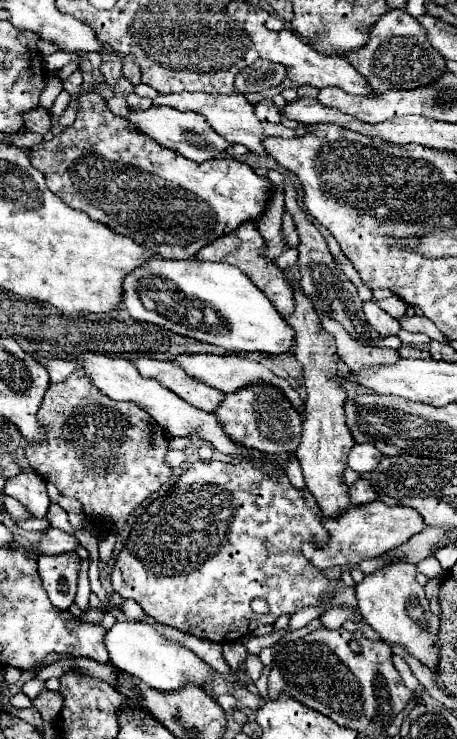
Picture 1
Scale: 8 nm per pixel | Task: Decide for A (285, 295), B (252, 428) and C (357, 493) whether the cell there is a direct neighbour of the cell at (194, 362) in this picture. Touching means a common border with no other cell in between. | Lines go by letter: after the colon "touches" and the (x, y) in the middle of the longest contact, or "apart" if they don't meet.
A: apart
B: touches (270, 386)
C: apart

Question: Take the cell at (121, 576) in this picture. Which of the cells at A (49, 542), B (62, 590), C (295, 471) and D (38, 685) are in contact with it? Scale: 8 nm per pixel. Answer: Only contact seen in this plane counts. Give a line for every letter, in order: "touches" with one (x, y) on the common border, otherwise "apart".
A: apart
B: apart
C: touches (291, 482)
D: apart

